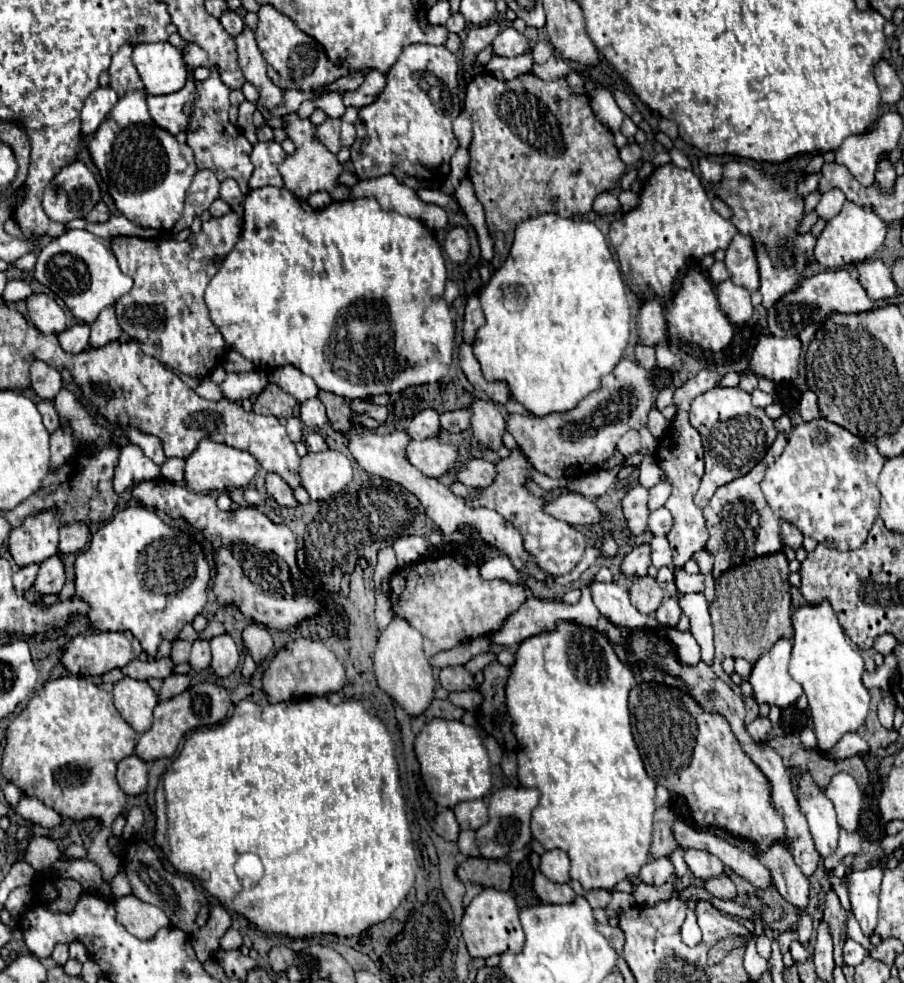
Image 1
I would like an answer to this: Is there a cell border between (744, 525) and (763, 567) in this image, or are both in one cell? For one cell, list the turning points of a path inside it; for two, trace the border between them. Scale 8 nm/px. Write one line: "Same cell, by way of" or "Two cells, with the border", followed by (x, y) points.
Two cells, with the border (716, 579), (728, 572), (728, 570), (740, 567), (745, 563), (749, 563), (749, 561), (753, 561), (753, 559), (777, 554), (782, 551)

